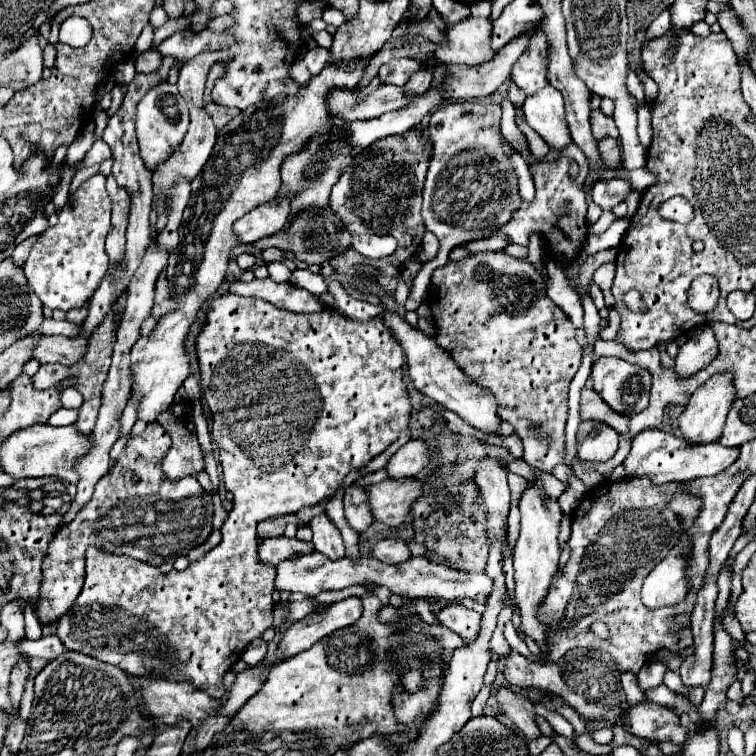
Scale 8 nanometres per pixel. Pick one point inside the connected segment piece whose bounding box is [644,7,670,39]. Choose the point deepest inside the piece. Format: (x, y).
(661, 24)

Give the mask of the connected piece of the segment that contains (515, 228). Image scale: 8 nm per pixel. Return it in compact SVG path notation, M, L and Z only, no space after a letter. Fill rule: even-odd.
M568 143L560 151L550 147L548 155L542 161L536 161L532 151L528 151L528 157L532 159L530 173L536 185L536 199L532 203L526 203L522 199L520 207L512 213L512 219L500 225L496 233L506 235L510 243L518 243L518 245L528 245L530 237L538 233L546 241L546 255L562 265L568 265L582 253L582 247L588 235L586 199L584 199L584 189L582 189L584 179L588 177L588 159L574 143ZM572 159L580 165L578 181L568 179L568 167Z

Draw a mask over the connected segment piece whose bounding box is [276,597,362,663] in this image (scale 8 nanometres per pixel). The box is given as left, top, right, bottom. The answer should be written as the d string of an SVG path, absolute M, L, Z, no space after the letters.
M348 597L334 603L324 613L312 613L304 619L292 623L276 645L276 663L294 657L314 645L318 639L330 635L336 629L348 627L362 617L362 601L358 597Z

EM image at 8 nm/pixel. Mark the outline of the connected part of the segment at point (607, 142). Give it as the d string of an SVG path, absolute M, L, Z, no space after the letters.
M606 137L606 139L600 139L598 141L598 149L600 149L600 157L602 161L608 165L608 167L618 167L622 163L620 159L620 149L618 149L618 141L612 139L612 137Z

